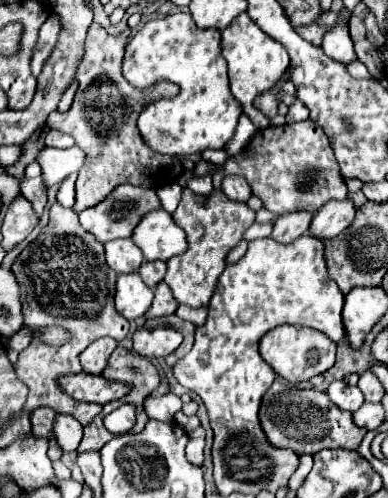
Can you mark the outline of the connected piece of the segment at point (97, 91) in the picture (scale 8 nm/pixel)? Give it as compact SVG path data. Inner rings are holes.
M93 23L87 33L85 55L77 73L79 89L75 101L67 113L51 113L51 117L47 119L47 125L51 129L73 135L75 143L87 153L87 165L83 165L75 183L75 213L95 207L121 183L157 189L169 181L177 181L183 169L177 157L151 151L137 129L137 117L143 105L161 97L175 97L177 87L173 83L157 83L143 91L131 87L127 79L121 75L125 41L127 35L109 35L101 25Z

